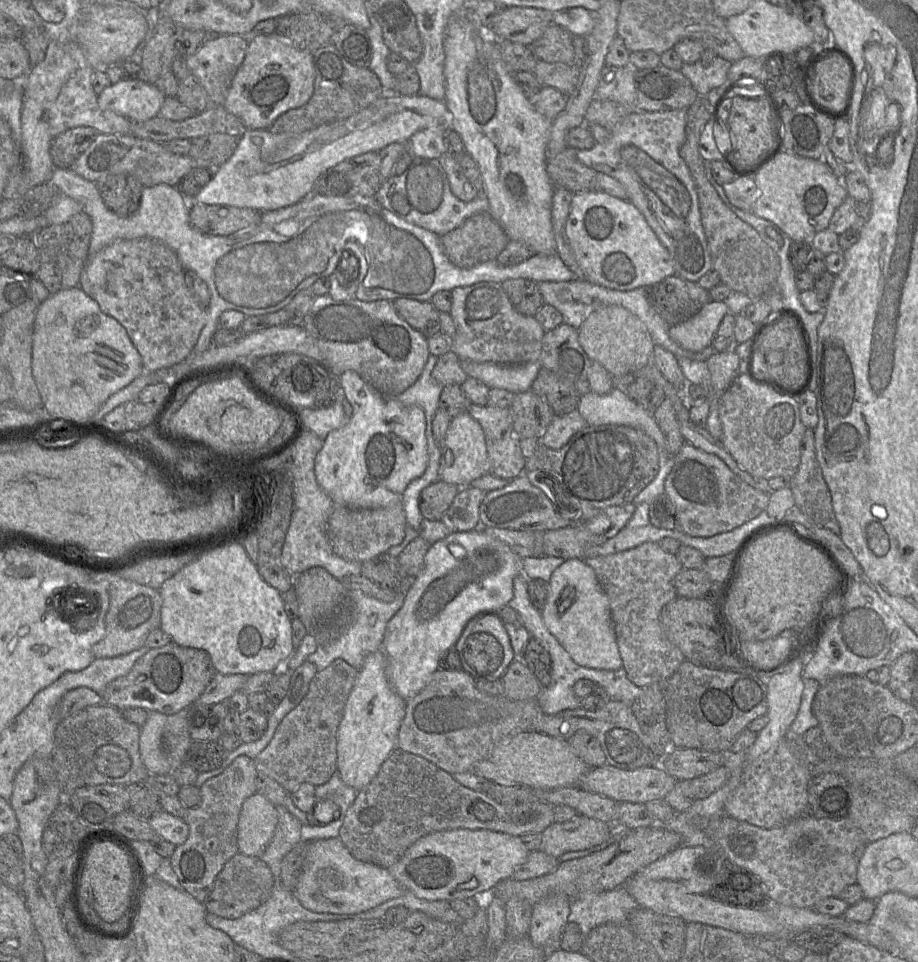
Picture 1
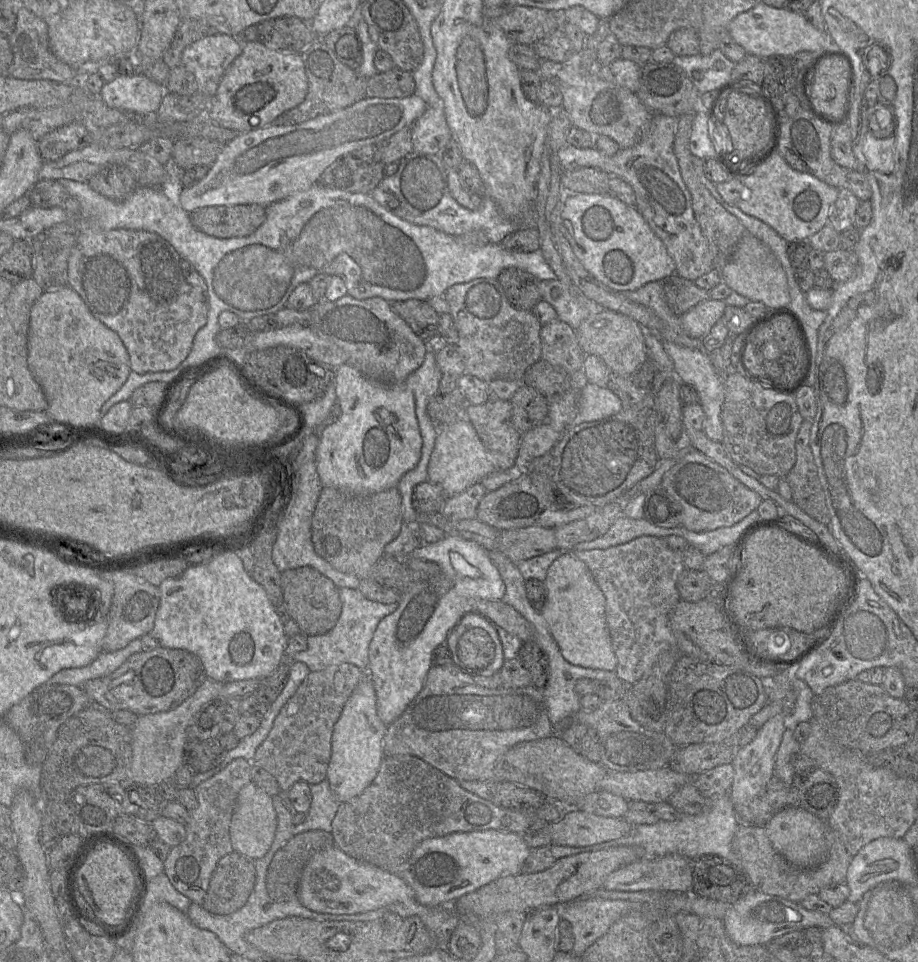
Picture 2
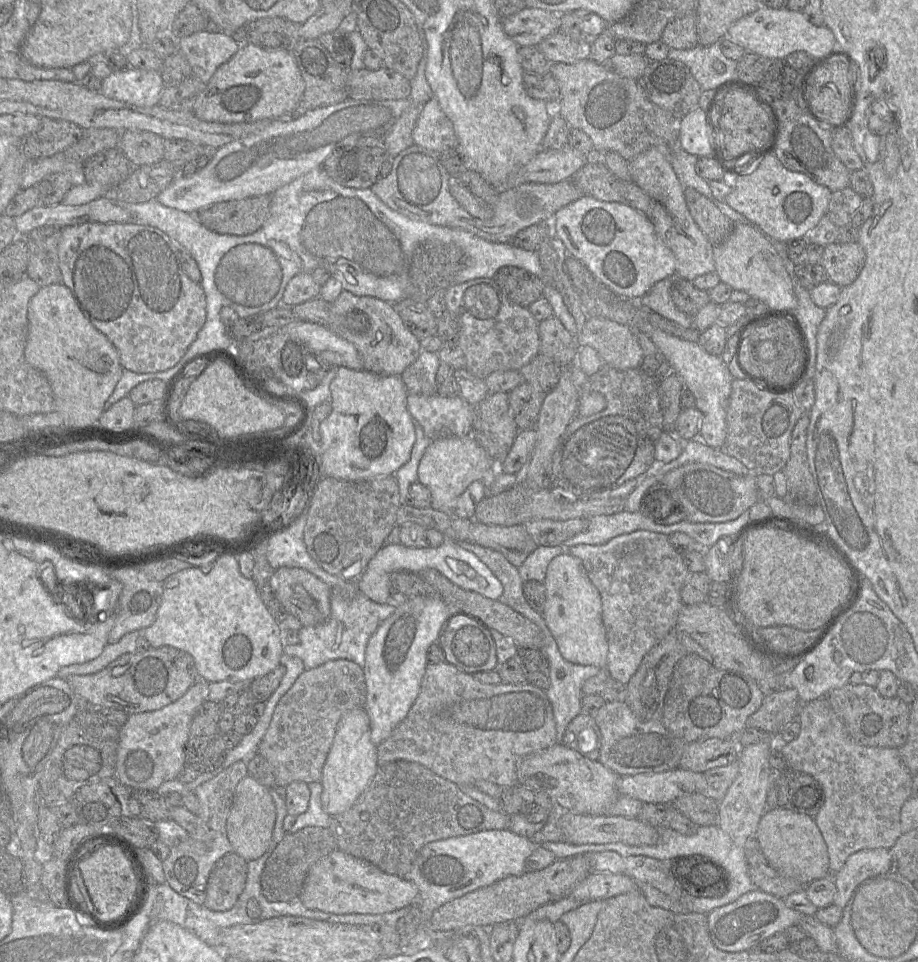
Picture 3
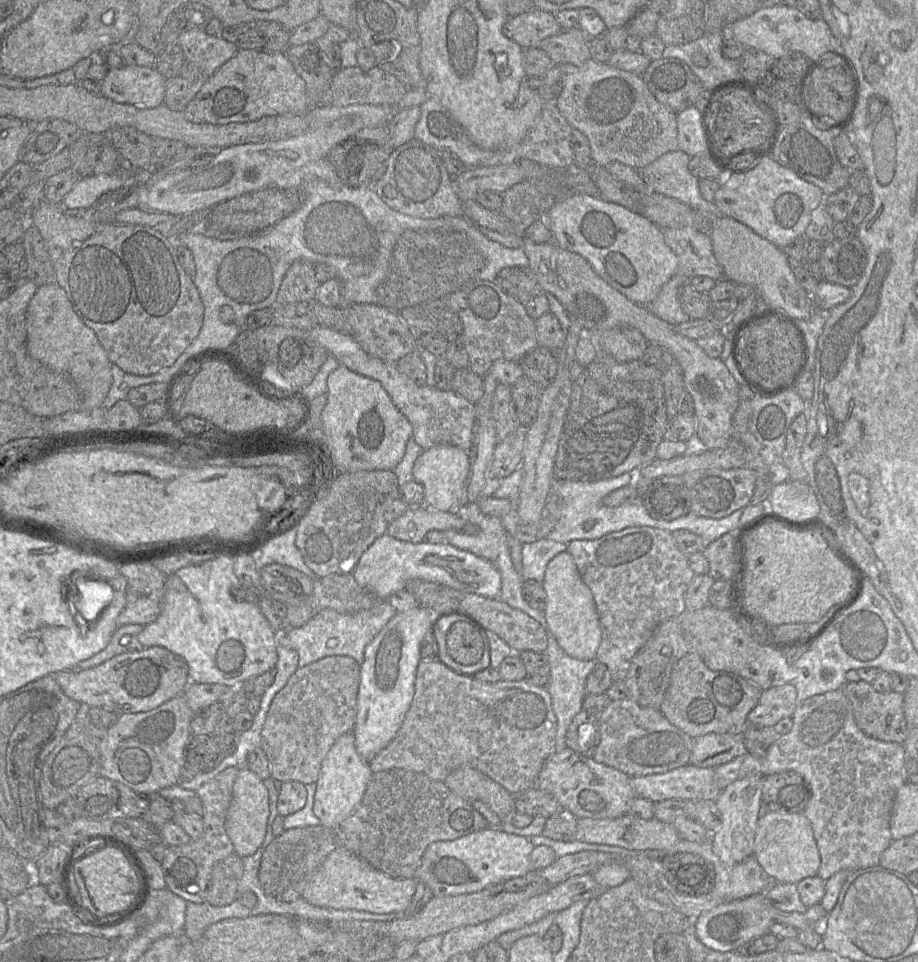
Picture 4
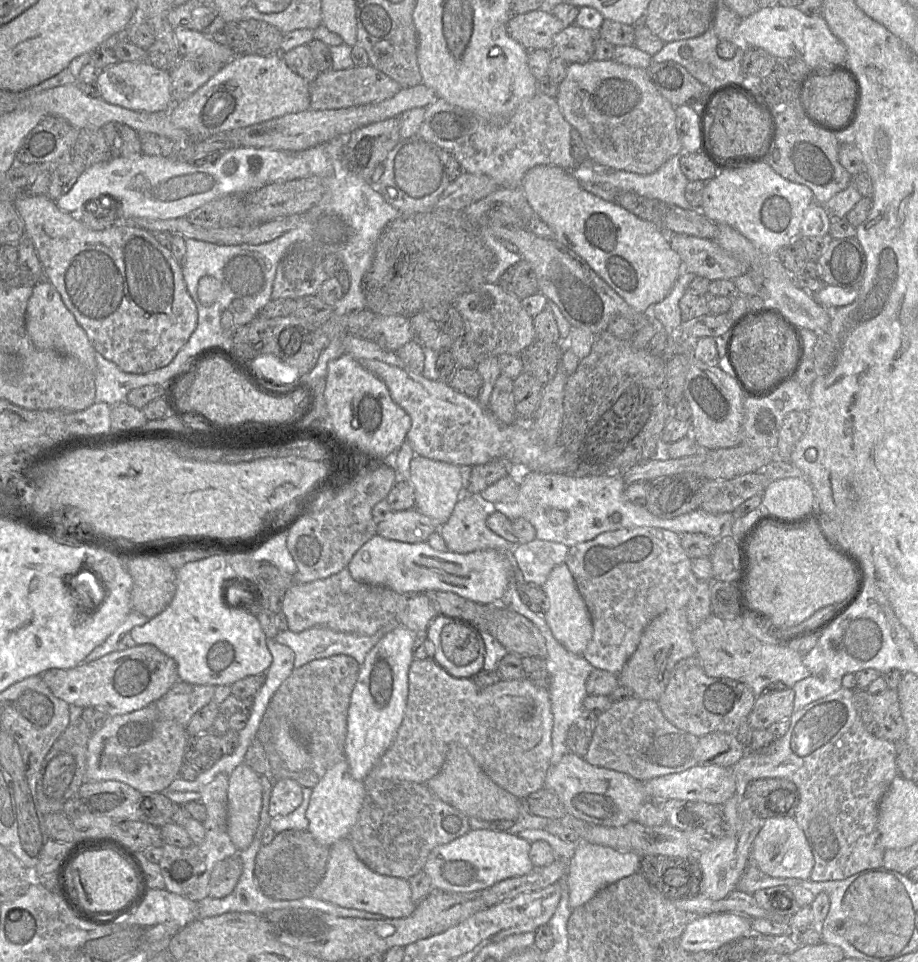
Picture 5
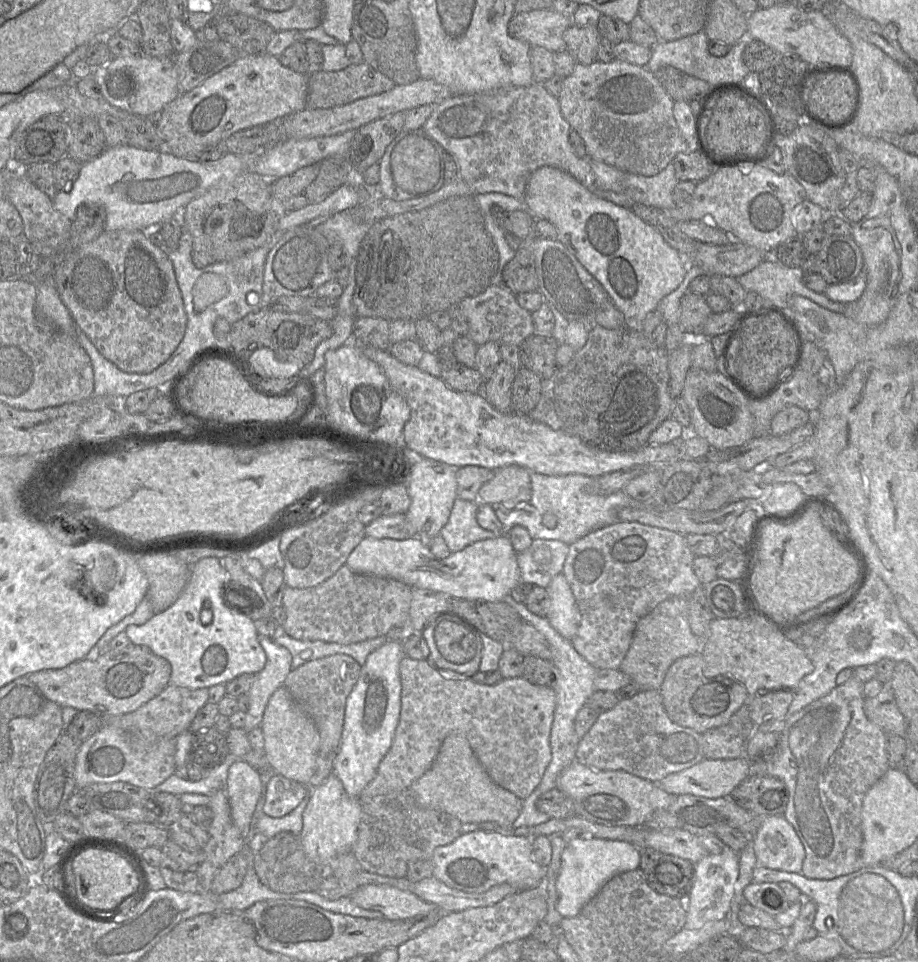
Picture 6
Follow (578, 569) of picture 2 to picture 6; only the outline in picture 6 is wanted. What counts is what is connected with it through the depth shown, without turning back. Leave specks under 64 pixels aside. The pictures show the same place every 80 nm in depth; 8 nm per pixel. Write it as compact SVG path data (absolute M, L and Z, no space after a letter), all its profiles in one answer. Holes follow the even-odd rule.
M562 572L551 580L546 591L549 597L548 621L561 636L571 640L577 633L581 616L572 590Z

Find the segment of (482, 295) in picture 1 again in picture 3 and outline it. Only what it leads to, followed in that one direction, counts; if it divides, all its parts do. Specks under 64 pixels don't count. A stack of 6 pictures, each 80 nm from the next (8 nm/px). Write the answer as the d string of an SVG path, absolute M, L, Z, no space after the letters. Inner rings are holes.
M479 278L452 285L444 292L446 311L459 325L457 344L466 358L465 369L472 375L484 380L495 371L518 370L530 362L540 352L538 321L528 308L510 302L498 285L489 278Z

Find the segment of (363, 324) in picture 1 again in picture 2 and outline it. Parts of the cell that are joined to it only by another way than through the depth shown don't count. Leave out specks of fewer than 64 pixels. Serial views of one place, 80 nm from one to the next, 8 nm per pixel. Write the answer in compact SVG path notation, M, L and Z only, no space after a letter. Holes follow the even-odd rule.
M346 294L336 301L318 299L314 307L306 310L312 310L312 325L304 326L315 328L319 334L328 337L344 352L347 364L375 382L401 383L424 361L424 341L382 298L359 300Z

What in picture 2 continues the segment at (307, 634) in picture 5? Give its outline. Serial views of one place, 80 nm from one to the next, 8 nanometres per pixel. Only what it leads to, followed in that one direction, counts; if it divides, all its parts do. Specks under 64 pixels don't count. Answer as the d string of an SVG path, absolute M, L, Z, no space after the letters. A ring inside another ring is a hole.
M341 588L342 610L336 625L325 634L307 635L307 648L293 655L294 661L304 662L310 671L319 671L331 665L353 664L367 672L369 645L379 622L398 608L398 603L382 604L367 599L360 590Z

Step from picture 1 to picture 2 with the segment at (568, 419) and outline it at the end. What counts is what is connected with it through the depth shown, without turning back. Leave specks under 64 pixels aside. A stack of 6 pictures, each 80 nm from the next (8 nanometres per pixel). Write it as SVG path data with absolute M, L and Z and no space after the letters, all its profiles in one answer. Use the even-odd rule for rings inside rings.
M548 424L532 428L521 436L516 468L529 467L534 459L548 452L561 438L562 433L552 429Z

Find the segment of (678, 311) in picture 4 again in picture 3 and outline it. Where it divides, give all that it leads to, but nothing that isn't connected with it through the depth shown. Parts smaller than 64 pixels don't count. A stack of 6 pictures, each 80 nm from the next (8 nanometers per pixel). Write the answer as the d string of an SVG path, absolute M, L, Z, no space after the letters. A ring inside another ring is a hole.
M668 277L657 282L645 295L640 297L641 304L683 327L692 327L692 317L680 311L671 298L672 280L673 277Z

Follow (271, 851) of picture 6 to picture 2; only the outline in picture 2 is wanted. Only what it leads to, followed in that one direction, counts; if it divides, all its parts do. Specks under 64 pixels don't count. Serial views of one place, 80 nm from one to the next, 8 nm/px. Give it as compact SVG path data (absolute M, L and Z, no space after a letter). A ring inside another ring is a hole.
M308 830L294 835L274 854L266 874L266 890L274 902L298 896L302 872L318 852L335 845L332 833Z

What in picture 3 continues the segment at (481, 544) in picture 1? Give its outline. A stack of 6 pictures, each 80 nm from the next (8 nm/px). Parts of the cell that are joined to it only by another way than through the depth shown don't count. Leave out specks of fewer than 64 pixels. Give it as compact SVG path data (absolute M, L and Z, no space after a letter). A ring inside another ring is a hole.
M446 540L439 547L428 548L406 547L402 544L384 545L369 561L357 586L361 593L371 601L385 604L392 593L390 584L392 573L398 571L419 573L426 569L437 570L461 589L476 592L492 600L501 600L503 586L487 565L472 552L449 540ZM439 596L407 598L403 605L396 608L396 611L379 625L369 639L363 667L366 684L363 707L370 720L370 737L374 745L378 746L386 740L407 716L420 692L421 681L427 667L427 650L438 638L443 636L444 630L459 611L462 610L449 610Z

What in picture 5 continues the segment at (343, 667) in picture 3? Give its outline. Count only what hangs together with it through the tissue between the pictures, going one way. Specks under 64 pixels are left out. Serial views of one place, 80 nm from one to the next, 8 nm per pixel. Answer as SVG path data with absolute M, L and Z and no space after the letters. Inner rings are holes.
M339 654L314 659L294 668L282 682L268 704L256 735L267 756L270 778L289 778L297 781L302 787L313 788L331 767L344 759L348 709L359 671L360 665L353 657ZM280 717L285 717L305 741L311 756L308 768L291 771L278 754L273 738L273 723L274 719Z

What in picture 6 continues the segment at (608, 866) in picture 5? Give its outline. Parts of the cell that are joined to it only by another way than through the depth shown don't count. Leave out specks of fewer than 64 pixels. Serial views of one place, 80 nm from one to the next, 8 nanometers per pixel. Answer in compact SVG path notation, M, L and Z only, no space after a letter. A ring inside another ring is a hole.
M594 837L568 841L561 854L561 868L556 881L557 911L563 918L577 916L609 879L637 870L638 866L638 848L631 843Z

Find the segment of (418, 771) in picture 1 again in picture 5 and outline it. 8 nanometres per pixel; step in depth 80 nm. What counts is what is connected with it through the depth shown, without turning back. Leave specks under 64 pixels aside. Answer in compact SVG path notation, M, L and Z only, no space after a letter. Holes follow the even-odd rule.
M384 780L365 789L364 804L347 839L372 871L407 880L423 869L432 849L468 833L469 819L434 795L426 784Z

